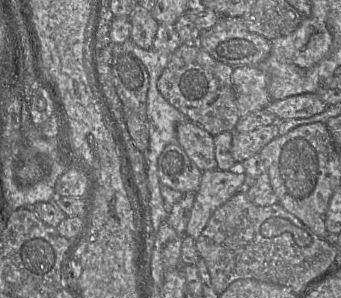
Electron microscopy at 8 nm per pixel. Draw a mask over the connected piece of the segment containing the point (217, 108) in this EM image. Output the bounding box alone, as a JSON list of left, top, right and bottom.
[157,43,240,136]

